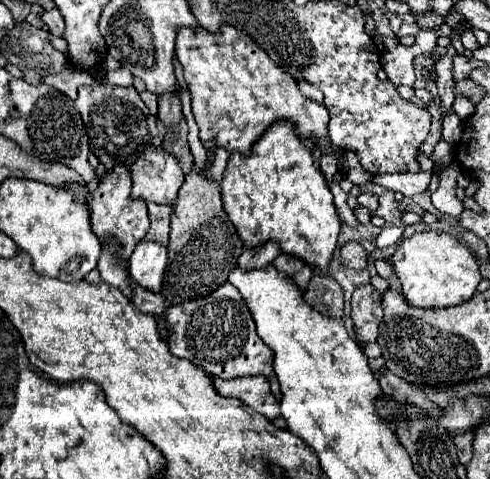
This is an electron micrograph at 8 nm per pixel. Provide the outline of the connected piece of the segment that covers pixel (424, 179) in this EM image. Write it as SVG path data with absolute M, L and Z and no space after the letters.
M419 171L419 173L393 173L393 175L375 175L375 183L401 191L403 197L411 197L415 193L421 193L429 187L433 177L433 171Z

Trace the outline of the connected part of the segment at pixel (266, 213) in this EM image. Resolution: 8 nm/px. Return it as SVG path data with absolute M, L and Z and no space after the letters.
M275 121L253 143L249 155L233 151L219 187L223 209L245 247L277 241L283 253L295 255L315 269L327 269L337 245L341 221L327 181L313 165L311 149L303 145L297 129L293 129L293 121Z

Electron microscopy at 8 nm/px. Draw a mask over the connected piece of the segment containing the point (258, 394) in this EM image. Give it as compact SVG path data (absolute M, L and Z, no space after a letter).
M265 375L239 377L239 379L229 379L229 381L213 377L213 385L223 397L241 399L245 405L249 405L253 411L261 413L269 421L281 417L279 401L273 397Z

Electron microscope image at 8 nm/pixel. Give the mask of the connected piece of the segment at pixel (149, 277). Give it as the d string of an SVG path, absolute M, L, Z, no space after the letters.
M145 237L135 245L133 255L129 257L131 277L149 291L161 291L163 273L167 267L167 249L157 245L151 237Z

